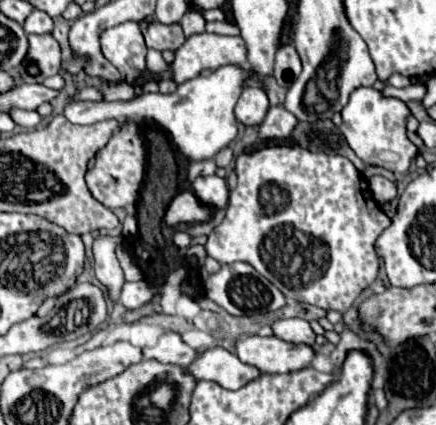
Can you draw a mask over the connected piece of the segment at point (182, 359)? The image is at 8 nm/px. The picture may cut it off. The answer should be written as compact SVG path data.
M166 332L156 346L144 348L142 352L146 358L154 358L154 360L160 360L166 364L178 364L178 366L190 366L194 362L194 356L198 354L176 332Z

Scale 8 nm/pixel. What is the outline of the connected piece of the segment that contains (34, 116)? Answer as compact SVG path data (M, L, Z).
M12 110L10 118L22 126L22 128L30 128L30 126L38 126L42 122L42 118L38 116L38 112L26 112L26 110Z

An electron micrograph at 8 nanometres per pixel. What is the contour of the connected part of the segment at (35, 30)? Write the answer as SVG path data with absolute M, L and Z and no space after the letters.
M32 10L24 22L26 34L48 34L52 32L52 18L42 10Z

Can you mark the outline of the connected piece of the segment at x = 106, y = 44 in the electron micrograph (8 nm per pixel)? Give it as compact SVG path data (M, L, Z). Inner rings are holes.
M124 22L108 28L100 36L102 54L118 68L122 78L132 84L134 78L146 68L146 46L136 22Z

